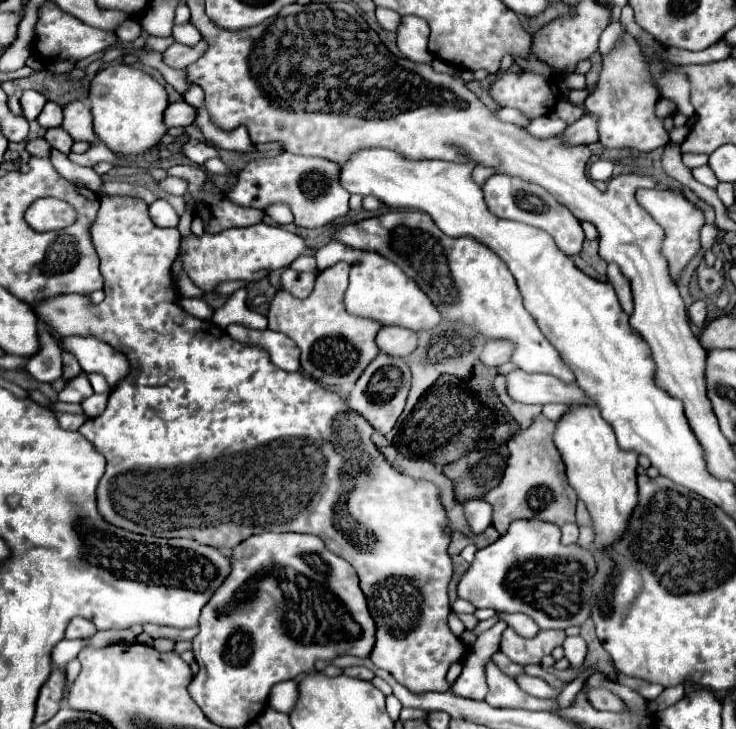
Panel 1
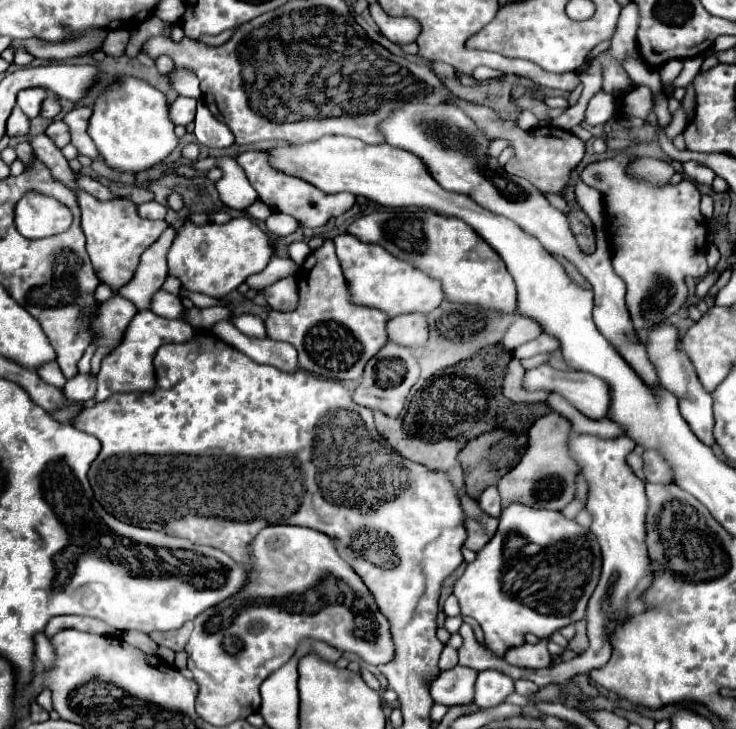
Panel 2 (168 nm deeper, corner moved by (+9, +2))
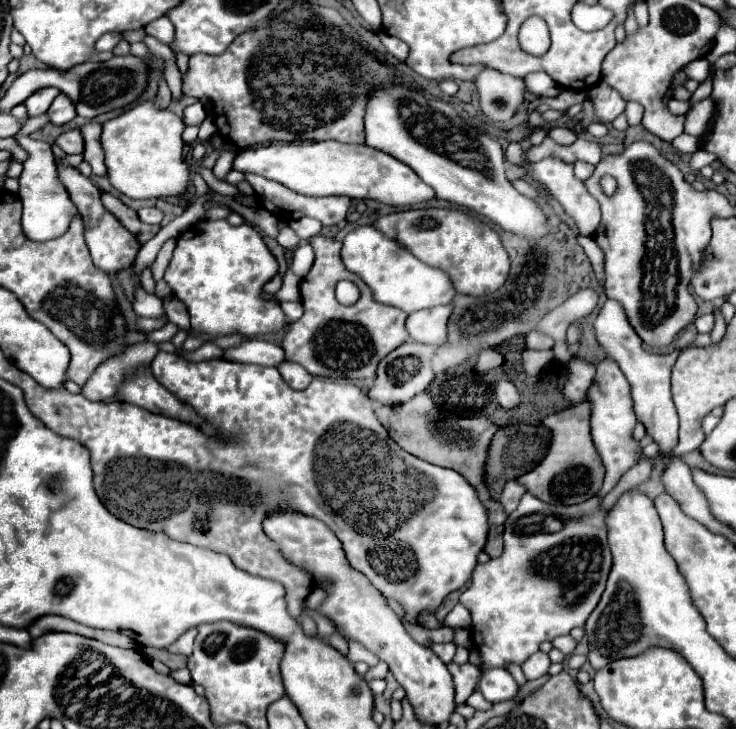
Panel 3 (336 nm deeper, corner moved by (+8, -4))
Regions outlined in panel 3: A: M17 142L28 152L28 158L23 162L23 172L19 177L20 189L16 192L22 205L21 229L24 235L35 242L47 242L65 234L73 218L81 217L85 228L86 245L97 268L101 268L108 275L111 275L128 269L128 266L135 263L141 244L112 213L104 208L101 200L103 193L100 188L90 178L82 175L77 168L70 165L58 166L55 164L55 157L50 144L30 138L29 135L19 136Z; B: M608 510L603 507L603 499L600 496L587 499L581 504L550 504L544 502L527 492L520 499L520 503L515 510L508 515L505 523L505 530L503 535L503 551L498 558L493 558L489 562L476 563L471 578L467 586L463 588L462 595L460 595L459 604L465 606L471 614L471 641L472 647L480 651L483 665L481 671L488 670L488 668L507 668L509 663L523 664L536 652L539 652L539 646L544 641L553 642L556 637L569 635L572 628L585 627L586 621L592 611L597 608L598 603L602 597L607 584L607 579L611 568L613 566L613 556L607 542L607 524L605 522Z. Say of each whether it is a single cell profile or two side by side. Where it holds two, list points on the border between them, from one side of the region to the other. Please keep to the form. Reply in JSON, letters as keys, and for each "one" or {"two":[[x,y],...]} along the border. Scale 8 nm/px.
{"A":{"two":[[58,166],[56,168],[57,175],[81,216]]},"B":"one"}

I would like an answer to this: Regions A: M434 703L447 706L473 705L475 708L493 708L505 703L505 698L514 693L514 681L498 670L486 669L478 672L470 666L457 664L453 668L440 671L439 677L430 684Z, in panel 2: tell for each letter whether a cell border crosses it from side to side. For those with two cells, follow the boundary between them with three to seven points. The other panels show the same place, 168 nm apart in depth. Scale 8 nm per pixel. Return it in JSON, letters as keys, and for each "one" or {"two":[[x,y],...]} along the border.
{"A":{"two":[[478,672],[473,685],[473,704]]}}

